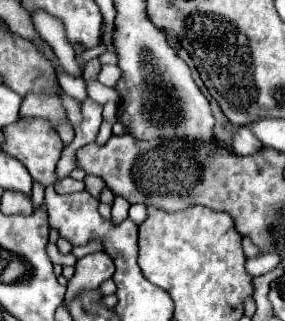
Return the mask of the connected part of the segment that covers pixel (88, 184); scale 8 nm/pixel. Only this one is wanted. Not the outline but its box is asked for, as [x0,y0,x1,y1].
[85,176,105,198]

